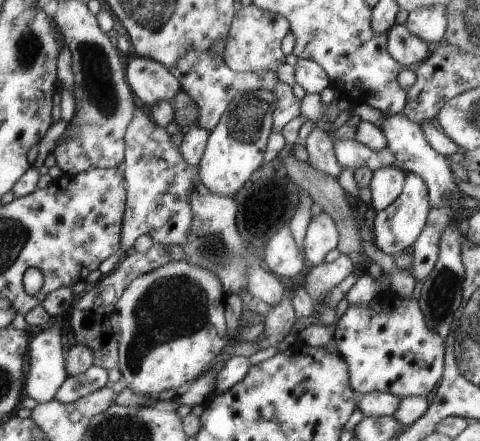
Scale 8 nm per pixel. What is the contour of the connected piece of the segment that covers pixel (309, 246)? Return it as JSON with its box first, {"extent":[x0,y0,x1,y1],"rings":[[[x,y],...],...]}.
{"extent":[303,209,340,264],"rings":[[[319,209],[312,215],[304,239],[303,254],[312,264],[320,264],[330,250],[340,244],[340,232],[335,220],[328,212]]]}

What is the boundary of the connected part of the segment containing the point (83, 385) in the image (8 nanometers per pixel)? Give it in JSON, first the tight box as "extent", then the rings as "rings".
{"extent":[54,365,109,404],"rings":[[[92,365],[81,374],[67,376],[62,386],[58,387],[54,399],[70,404],[106,385],[109,385],[108,370]]]}

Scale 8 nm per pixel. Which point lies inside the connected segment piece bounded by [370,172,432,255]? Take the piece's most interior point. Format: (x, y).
(395, 228)

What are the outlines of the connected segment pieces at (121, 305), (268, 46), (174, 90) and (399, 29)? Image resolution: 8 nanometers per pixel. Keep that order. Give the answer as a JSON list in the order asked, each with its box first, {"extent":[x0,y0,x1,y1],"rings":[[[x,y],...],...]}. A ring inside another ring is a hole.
[{"extent":[111,258,227,397],"rings":[[[171,258],[164,266],[132,280],[111,314],[111,326],[119,352],[118,367],[127,387],[138,394],[157,397],[163,390],[176,389],[184,382],[193,381],[227,344],[226,299],[224,288],[214,272],[188,264],[186,260]]]},{"extent":[223,3,291,72],"rings":[[[251,3],[242,6],[235,14],[228,33],[223,59],[234,72],[256,72],[256,70],[276,71],[285,63],[286,56],[280,45],[290,32],[291,24],[287,18],[275,12],[268,12]]]},{"extent":[125,56,180,104],"rings":[[[134,56],[126,68],[125,78],[139,103],[156,104],[160,100],[172,101],[178,94],[180,82],[167,68],[144,56]]]},{"extent":[387,25,432,68],"rings":[[[395,25],[387,30],[388,52],[390,56],[400,62],[405,68],[412,68],[424,62],[432,51],[429,43],[414,36],[406,25]]]}]

